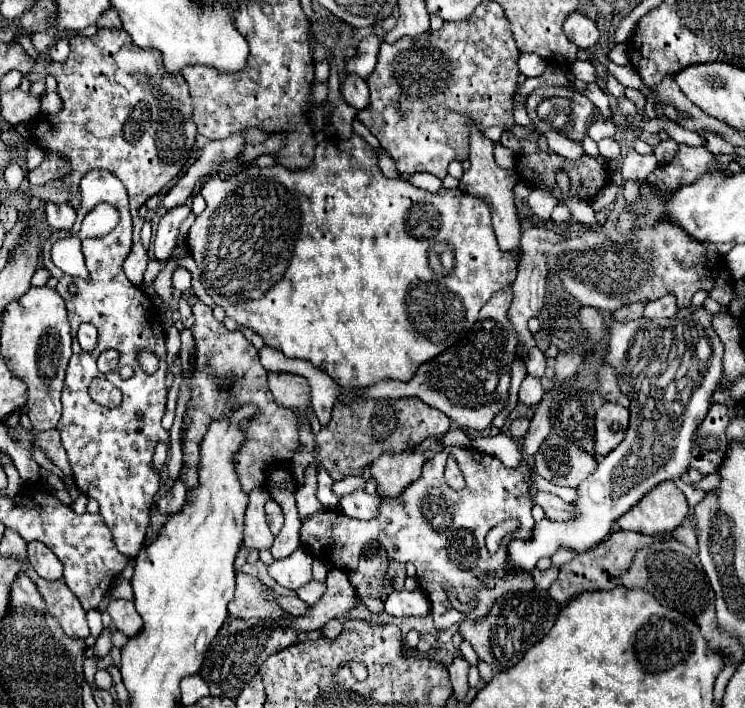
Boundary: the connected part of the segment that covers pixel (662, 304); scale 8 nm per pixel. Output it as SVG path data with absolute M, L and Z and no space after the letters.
M663 296L651 304L645 304L645 318L673 318L677 314L677 304L671 300L671 296Z

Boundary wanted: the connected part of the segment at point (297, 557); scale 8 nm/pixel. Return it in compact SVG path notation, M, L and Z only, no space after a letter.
M299 546L291 556L283 560L275 560L269 566L269 574L279 586L287 590L297 590L313 580L311 562L313 562L313 554L305 546Z

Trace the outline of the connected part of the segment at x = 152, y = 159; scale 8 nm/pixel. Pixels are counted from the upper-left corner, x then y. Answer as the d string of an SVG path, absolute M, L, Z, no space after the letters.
M99 28L95 36L73 36L69 40L71 52L65 62L51 62L49 72L57 80L57 94L63 100L63 108L55 116L39 114L31 122L33 138L37 144L47 148L47 152L57 152L69 158L71 172L63 178L65 184L71 184L71 206L78 209L81 204L79 182L89 170L109 170L117 176L129 194L129 208L133 218L133 248L127 256L123 270L131 284L141 286L143 272L147 268L147 250L141 244L141 226L143 218L137 214L139 206L153 194L165 190L179 174L185 162L191 156L197 128L191 114L191 96L189 86L179 74L169 74L163 70L161 54L155 48L139 48L133 44L131 36L121 28Z

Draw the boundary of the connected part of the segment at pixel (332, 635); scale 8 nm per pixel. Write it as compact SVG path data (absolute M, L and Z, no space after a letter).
M333 618L333 620L329 620L325 626L321 626L319 630L321 630L321 636L323 636L323 638L327 638L327 640L335 640L335 638L341 634L343 624L341 624L337 618Z

